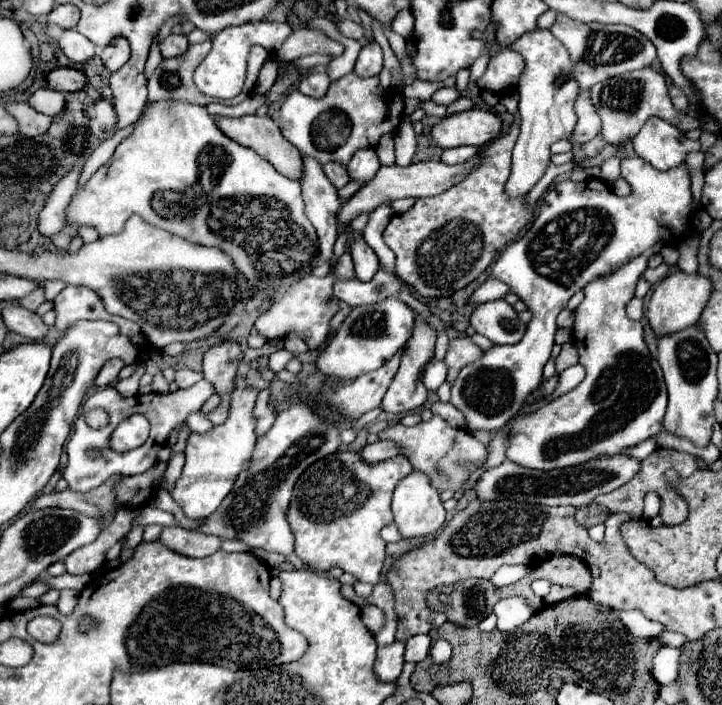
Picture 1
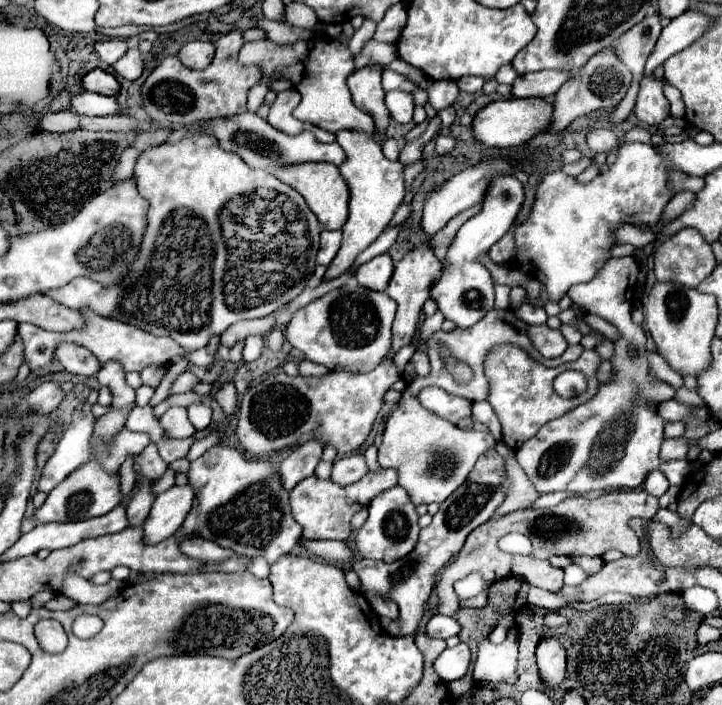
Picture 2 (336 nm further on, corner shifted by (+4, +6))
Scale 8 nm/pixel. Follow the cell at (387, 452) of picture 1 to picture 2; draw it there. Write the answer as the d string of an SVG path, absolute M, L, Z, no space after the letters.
M351 454L351 456L343 456L343 458L335 460L331 480L337 482L339 486L349 486L349 484L361 480L365 474L367 474L365 458L361 454Z

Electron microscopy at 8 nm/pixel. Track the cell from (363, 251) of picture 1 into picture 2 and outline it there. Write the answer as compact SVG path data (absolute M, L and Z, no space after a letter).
M381 254L361 264L355 272L355 278L361 286L375 292L383 292L391 280L391 274L393 274L393 260L389 254Z

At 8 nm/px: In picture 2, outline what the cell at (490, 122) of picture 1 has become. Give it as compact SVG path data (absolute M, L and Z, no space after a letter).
M541 98L497 100L477 112L477 116L473 120L473 134L479 142L483 142L485 146L491 146L491 148L523 146L531 138L545 134L545 126L549 126L549 114L553 114L553 104L549 104Z

